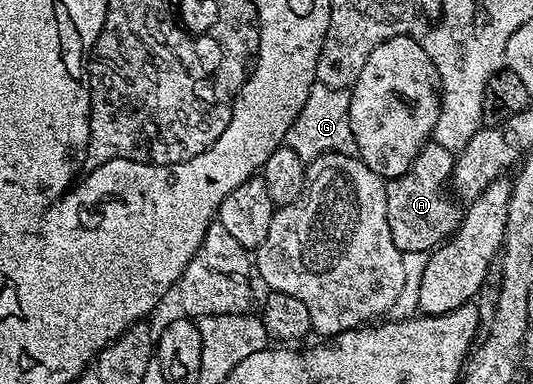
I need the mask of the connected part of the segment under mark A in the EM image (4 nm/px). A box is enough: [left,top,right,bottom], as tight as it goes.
[386,143,461,254]

